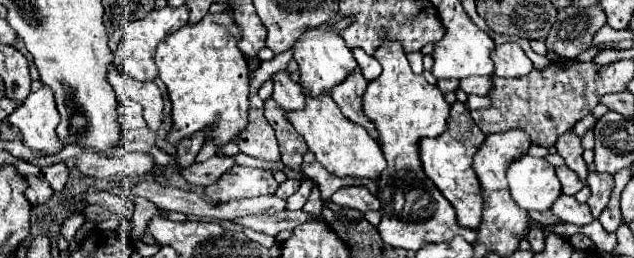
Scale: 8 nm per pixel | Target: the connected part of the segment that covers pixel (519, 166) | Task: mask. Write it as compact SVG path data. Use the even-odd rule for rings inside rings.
M521 156L509 166L507 180L513 200L523 210L549 210L561 196L555 168L545 158Z

